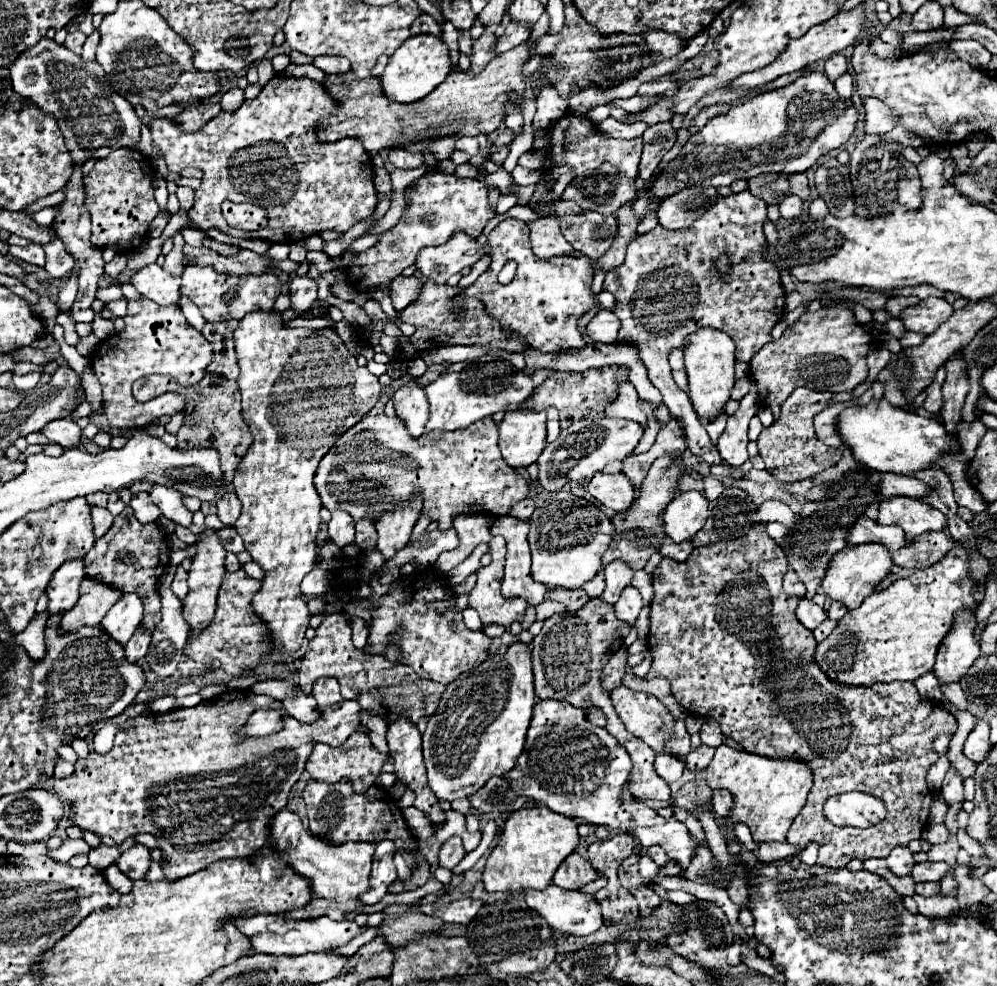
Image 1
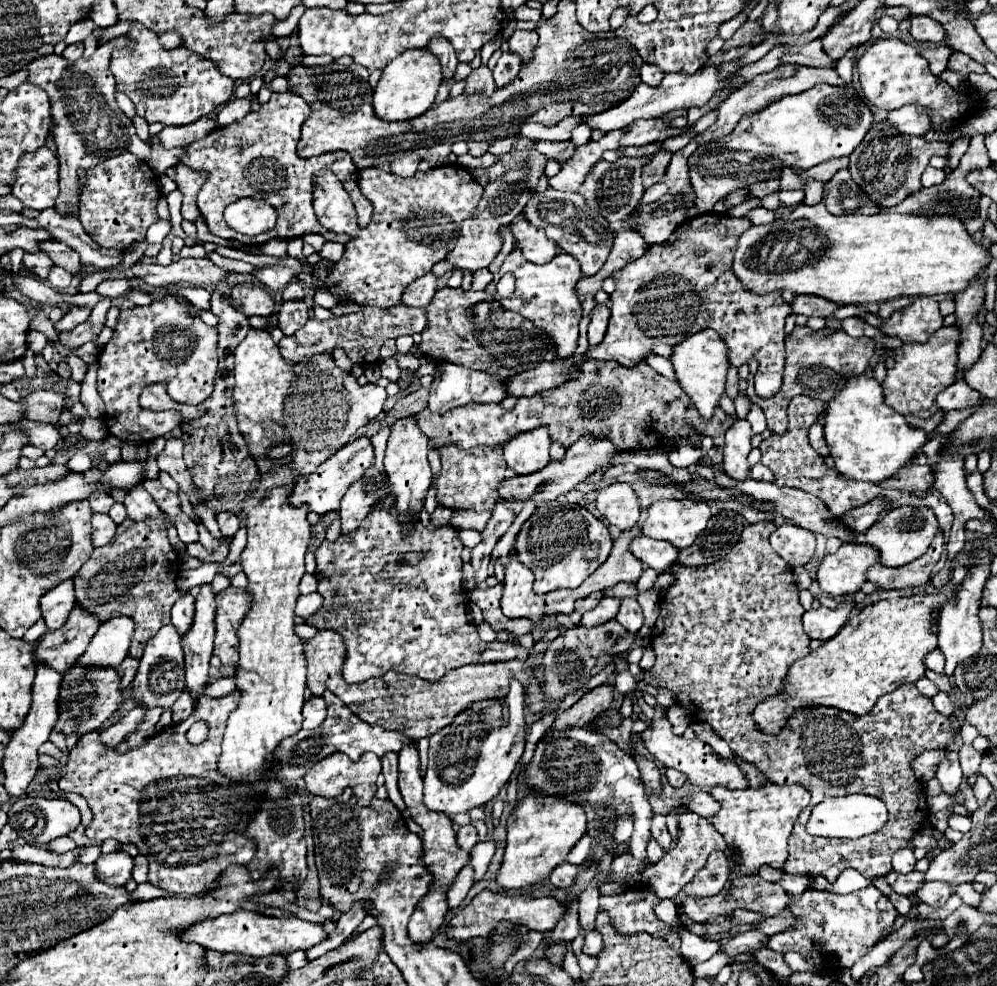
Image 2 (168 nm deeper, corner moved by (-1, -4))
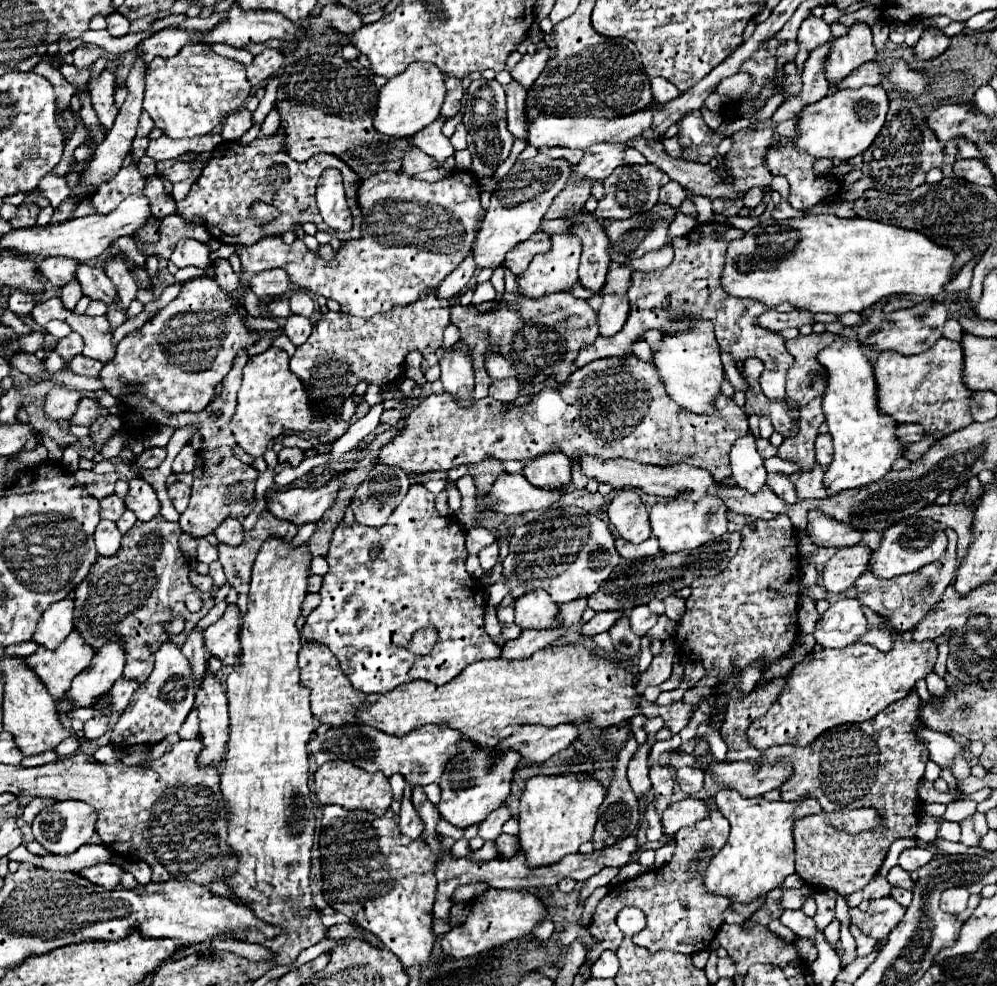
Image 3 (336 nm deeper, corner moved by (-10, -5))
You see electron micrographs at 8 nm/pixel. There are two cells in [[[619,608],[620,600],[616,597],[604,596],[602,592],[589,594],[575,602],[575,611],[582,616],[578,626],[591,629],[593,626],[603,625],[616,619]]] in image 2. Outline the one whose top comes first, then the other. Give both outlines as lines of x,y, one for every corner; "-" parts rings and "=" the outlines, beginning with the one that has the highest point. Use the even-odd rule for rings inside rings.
596,592
589,594
588,597
584,597
584,599
578,599
578,601
575,602
575,611
578,611
581,616
583,616
583,613
592,611
593,608
598,605
602,596
602,592
=
602,596
597,606
592,611
583,613
578,626
591,629
593,626
603,625
607,621
616,619
620,608
620,600
612,596

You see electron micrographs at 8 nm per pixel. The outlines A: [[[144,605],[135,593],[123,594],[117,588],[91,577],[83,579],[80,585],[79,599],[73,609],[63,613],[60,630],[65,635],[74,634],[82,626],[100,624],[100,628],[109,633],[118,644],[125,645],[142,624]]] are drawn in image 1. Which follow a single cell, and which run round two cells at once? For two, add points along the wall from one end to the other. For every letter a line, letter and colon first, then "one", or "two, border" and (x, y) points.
A: two, border (123, 594), (105, 613), (99, 623)

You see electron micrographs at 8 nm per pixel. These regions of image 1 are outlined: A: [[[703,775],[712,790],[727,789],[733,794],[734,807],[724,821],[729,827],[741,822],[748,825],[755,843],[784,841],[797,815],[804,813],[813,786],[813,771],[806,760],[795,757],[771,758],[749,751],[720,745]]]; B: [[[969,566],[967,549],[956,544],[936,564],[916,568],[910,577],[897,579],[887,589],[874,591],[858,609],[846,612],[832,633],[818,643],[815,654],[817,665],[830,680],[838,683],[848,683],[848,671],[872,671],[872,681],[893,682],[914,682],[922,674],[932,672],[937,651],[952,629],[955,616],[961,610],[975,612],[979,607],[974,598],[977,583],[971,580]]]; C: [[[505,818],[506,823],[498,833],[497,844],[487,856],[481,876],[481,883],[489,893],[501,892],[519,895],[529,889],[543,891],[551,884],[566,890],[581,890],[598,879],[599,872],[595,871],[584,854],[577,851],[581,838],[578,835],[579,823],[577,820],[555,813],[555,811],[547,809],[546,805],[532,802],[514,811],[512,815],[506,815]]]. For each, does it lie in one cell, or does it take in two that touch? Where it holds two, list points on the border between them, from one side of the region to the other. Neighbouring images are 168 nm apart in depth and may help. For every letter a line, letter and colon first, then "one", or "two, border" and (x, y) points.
A: one
B: one
C: two, border (576, 850), (557, 867), (551, 879), (552, 883)

